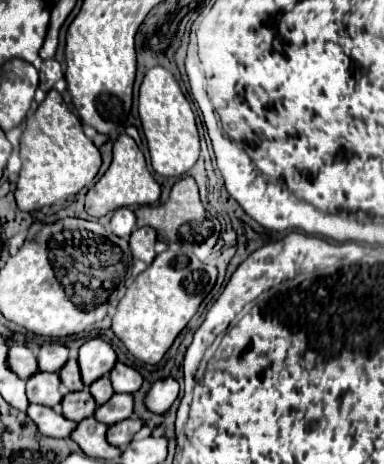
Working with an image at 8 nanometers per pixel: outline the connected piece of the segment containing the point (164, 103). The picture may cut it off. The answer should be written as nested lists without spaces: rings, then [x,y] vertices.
[[[156,66],[144,74],[144,80],[140,84],[140,94],[138,94],[138,114],[142,120],[144,136],[148,140],[152,168],[160,176],[186,174],[200,156],[198,128],[196,128],[190,102],[184,98],[176,78],[168,70]]]

